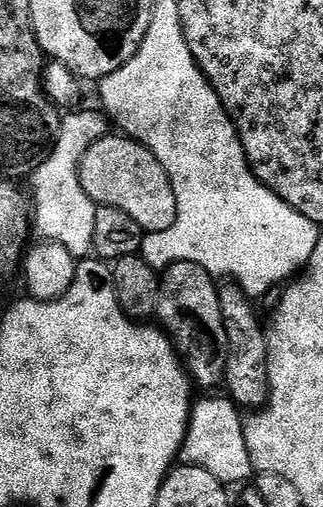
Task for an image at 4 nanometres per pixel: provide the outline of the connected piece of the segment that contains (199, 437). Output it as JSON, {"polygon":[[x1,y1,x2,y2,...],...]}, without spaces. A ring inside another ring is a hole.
{"polygon":[[229,397,202,399,190,409,190,428,180,456,183,464,199,467,224,485,246,485,255,478,252,457,248,455,248,441,244,439,244,415,237,403]]}

